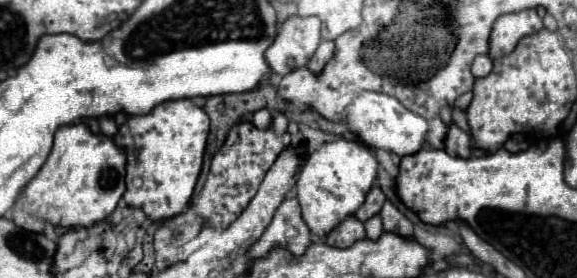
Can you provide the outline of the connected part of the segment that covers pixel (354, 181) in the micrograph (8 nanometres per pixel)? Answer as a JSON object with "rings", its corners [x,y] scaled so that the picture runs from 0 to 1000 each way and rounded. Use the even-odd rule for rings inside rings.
{"rings":[[[584,500],[563,514],[556,536],[542,543],[515,637],[515,716],[525,759],[525,788],[542,845],[567,845],[594,788],[612,781],[612,766],[633,730],[636,694],[646,680],[653,644],[653,579],[646,550],[619,507]]]}

